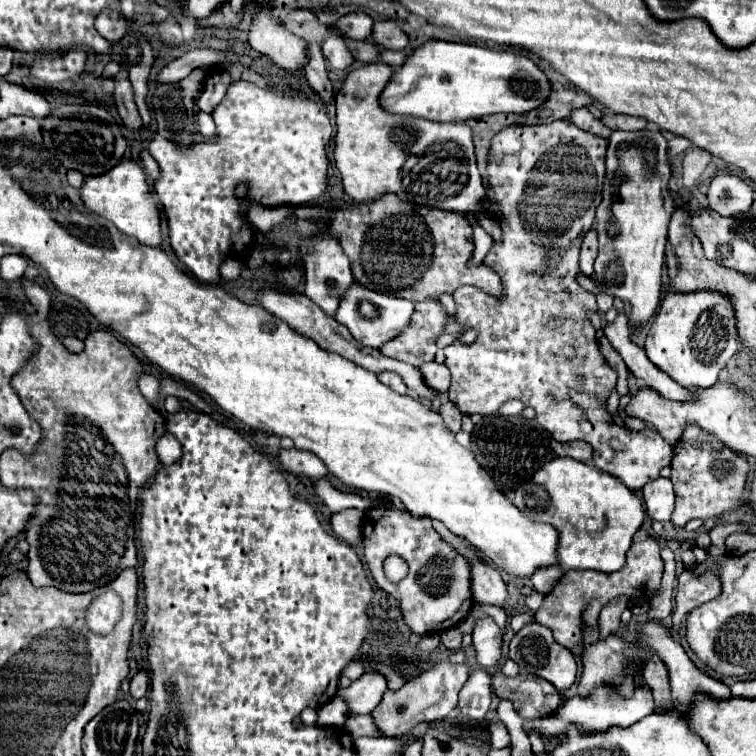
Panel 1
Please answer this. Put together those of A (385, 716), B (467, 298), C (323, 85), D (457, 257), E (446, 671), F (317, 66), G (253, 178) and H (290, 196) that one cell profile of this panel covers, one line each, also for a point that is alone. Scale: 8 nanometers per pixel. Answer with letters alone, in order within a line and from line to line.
A E
B
C F
D
G H

